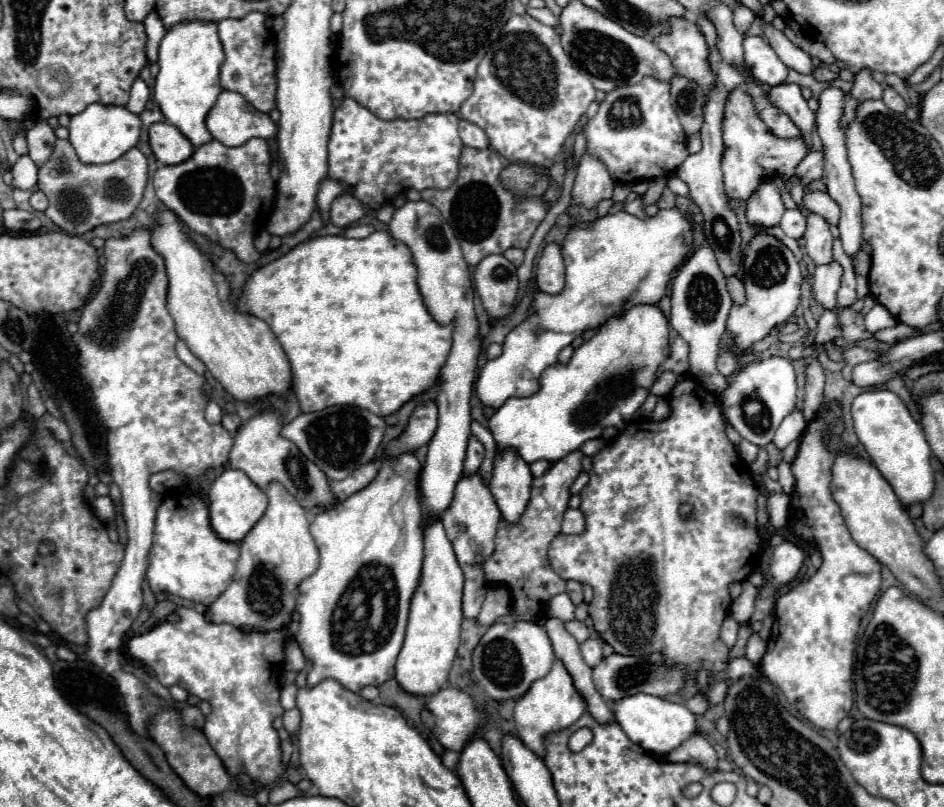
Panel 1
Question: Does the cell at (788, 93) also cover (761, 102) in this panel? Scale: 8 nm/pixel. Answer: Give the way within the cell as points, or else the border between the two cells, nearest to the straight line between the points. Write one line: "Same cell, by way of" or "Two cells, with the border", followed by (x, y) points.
Two cells, with the border (766, 88), (764, 91), (766, 99), (774, 107), (783, 111), (794, 122), (794, 125), (802, 131), (803, 138)

